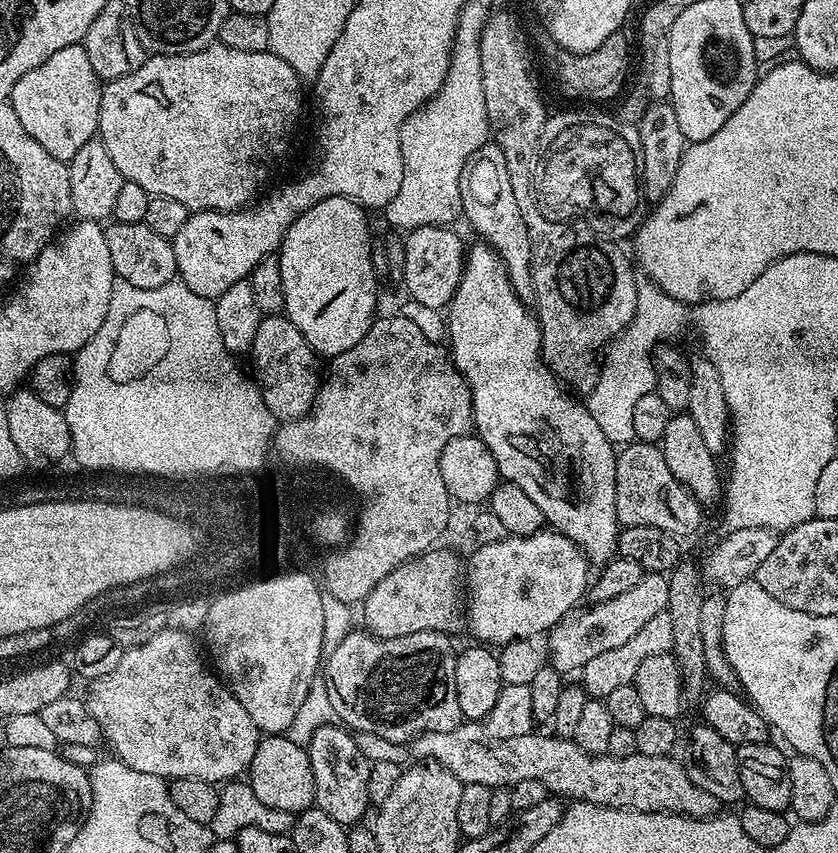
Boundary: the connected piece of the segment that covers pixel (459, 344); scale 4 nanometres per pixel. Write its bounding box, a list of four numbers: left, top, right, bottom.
[446,242,622,566]

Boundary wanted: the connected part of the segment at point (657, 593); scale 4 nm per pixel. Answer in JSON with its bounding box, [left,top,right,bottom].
[546,572,669,674]

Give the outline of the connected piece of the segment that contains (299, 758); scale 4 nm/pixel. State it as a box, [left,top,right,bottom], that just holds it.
[246,734,316,814]

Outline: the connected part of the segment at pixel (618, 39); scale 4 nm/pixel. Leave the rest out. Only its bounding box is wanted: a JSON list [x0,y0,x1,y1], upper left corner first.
[538,31,628,101]

